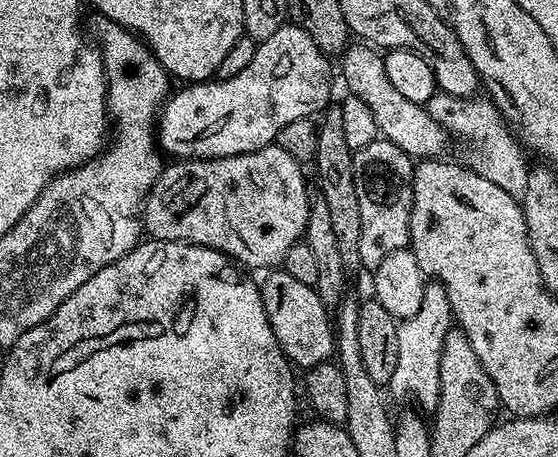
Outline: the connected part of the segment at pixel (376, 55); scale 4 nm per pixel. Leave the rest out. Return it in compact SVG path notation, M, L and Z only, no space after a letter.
M352 44L344 51L342 61L344 61L344 82L348 85L347 93L358 96L358 100L362 100L370 107L370 112L374 112L374 120L378 120L378 128L383 138L388 142L398 144L398 148L402 148L402 152L406 152L413 160L436 160L443 155L440 153L447 148L448 142L450 142L449 133L430 118L424 106L406 100L406 96L400 95L395 90L394 84L390 84L390 76L386 76L384 54L379 49L368 44Z

